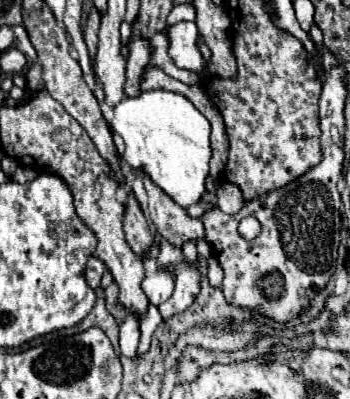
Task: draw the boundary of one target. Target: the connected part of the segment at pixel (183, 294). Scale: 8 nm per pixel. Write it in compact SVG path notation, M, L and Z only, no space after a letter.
M183 262L177 266L177 276L175 276L175 292L173 296L159 306L159 312L163 320L169 320L171 316L187 310L195 296L199 292L199 270L195 264Z

